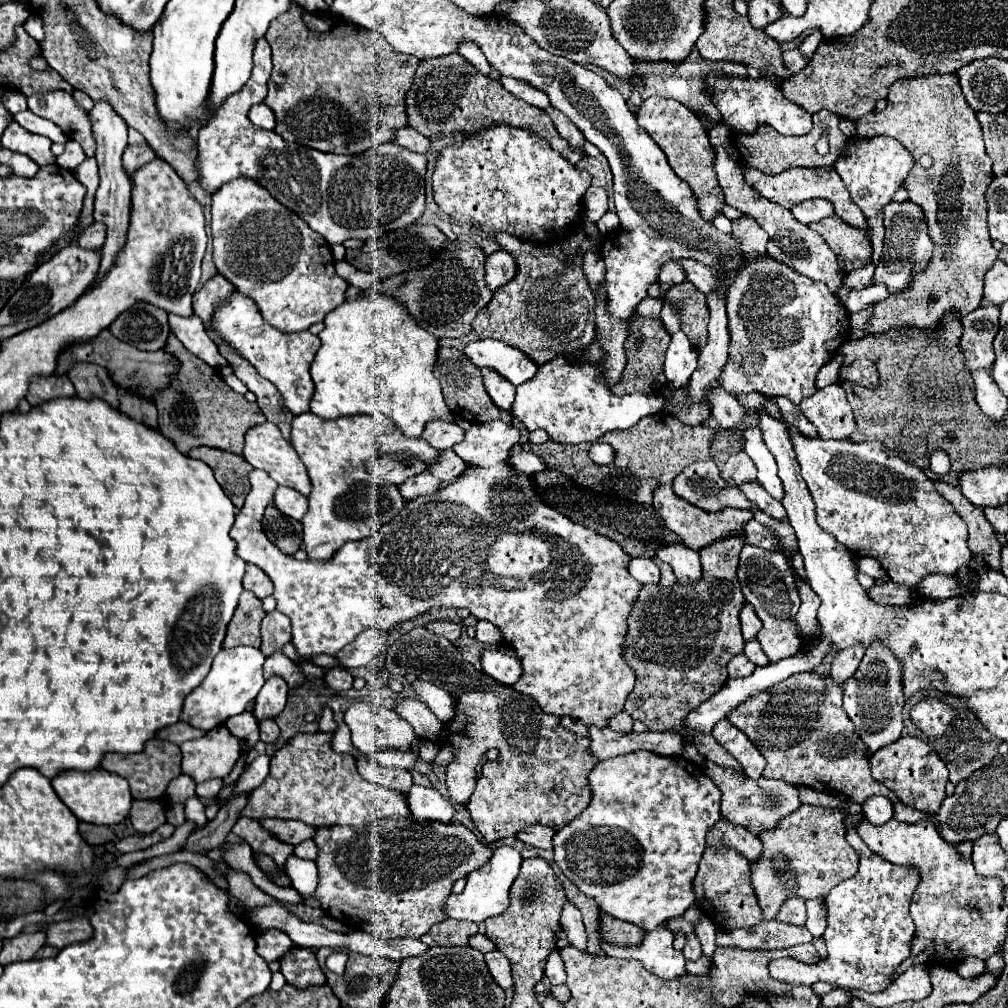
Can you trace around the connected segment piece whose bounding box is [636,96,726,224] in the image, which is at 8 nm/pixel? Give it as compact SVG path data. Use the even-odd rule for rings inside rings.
M650 96L638 108L636 120L660 144L660 148L666 154L668 164L672 166L676 176L690 184L690 190L692 190L692 194L694 194L694 198L698 202L698 212L710 224L718 214L722 214L726 202L724 202L722 188L720 188L720 184L716 180L716 172L712 168L712 160L716 158L716 154L712 152L708 132L702 128L700 118L690 108L686 108L684 104L680 104L680 102L672 100L672 98Z

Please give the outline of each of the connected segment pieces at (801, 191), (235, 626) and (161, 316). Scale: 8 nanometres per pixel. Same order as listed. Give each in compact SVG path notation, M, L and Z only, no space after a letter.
M742 168L744 170L744 182L752 188L756 188L760 192L760 196L764 196L766 200L780 204L784 208L794 208L796 204L804 202L804 200L814 200L814 198L822 198L832 202L834 206L834 214L842 220L846 220L850 226L860 228L868 238L870 238L870 226L866 216L860 212L860 208L850 200L848 190L844 188L844 182L840 180L840 176L834 172L834 168L788 168L782 174L770 176L770 174L762 174L760 170L752 170L752 168Z
M242 592L238 608L228 624L224 648L234 648L242 644L260 648L260 622L264 616L266 612L262 610L262 602L252 592Z
M140 302L120 314L120 318L110 326L110 332L138 350L160 350L170 336L168 314L152 304Z

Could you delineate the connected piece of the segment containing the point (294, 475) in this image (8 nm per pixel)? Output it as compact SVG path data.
M264 422L264 424L258 424L258 426L254 426L246 432L244 458L248 460L248 464L252 464L252 468L266 470L278 484L290 486L304 496L310 494L310 480L308 480L308 474L306 474L306 468L302 464L302 460L298 458L296 450L282 438L282 434L278 432L278 428L274 424Z

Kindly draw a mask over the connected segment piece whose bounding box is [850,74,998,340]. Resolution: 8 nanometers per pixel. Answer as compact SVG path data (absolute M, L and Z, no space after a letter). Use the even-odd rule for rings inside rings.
M946 74L946 76L922 76L914 80L896 82L890 90L886 110L872 112L856 122L856 138L874 138L874 136L896 138L912 154L914 166L904 180L904 188L908 190L908 202L918 204L924 212L928 234L934 242L934 252L932 252L932 260L928 262L928 268L924 272L918 272L918 276L912 276L912 284L904 288L904 292L890 294L884 302L876 304L868 328L866 330L854 328L850 340L858 340L868 334L884 334L888 330L898 330L898 328L932 330L932 328L940 328L940 322L948 314L952 314L954 318L966 316L968 312L980 308L984 274L998 260L998 250L992 248L992 240L988 234L988 220L986 220L988 204L984 198L984 192L992 182L992 168L990 168L992 164L984 150L976 112L968 108L958 78L954 74ZM922 156L926 156L928 160L926 162L920 160Z

